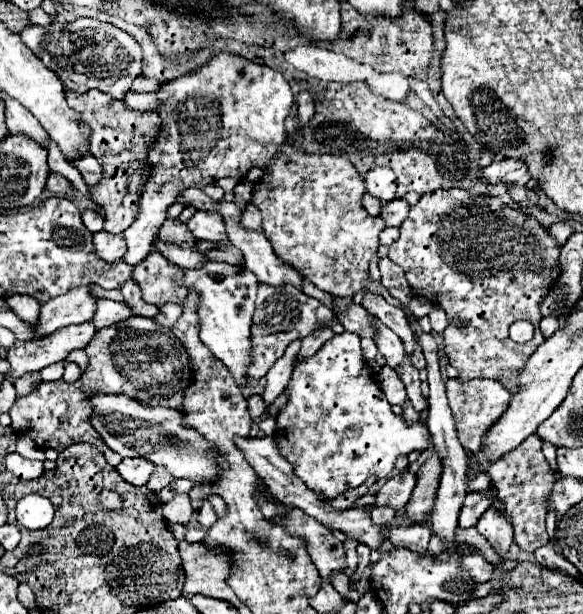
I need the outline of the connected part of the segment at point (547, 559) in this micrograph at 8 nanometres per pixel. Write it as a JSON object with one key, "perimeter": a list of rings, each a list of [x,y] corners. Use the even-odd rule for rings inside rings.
{"perimeter":[[[550,542],[546,546],[542,546],[542,548],[538,548],[534,552],[534,556],[536,556],[536,562],[540,566],[548,566],[548,568],[564,568],[566,566],[566,560],[560,554],[554,552],[554,546]]]}

